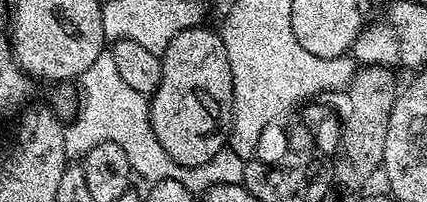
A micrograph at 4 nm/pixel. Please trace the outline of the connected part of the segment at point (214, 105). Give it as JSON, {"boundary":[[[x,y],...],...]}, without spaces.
{"boundary":[[[207,25],[185,29],[177,33],[161,54],[163,76],[161,85],[149,96],[151,104],[151,124],[161,149],[177,161],[177,165],[196,167],[205,165],[222,147],[227,146],[233,121],[233,73],[229,69],[229,53],[225,53],[222,34],[218,30],[210,31]]]}

